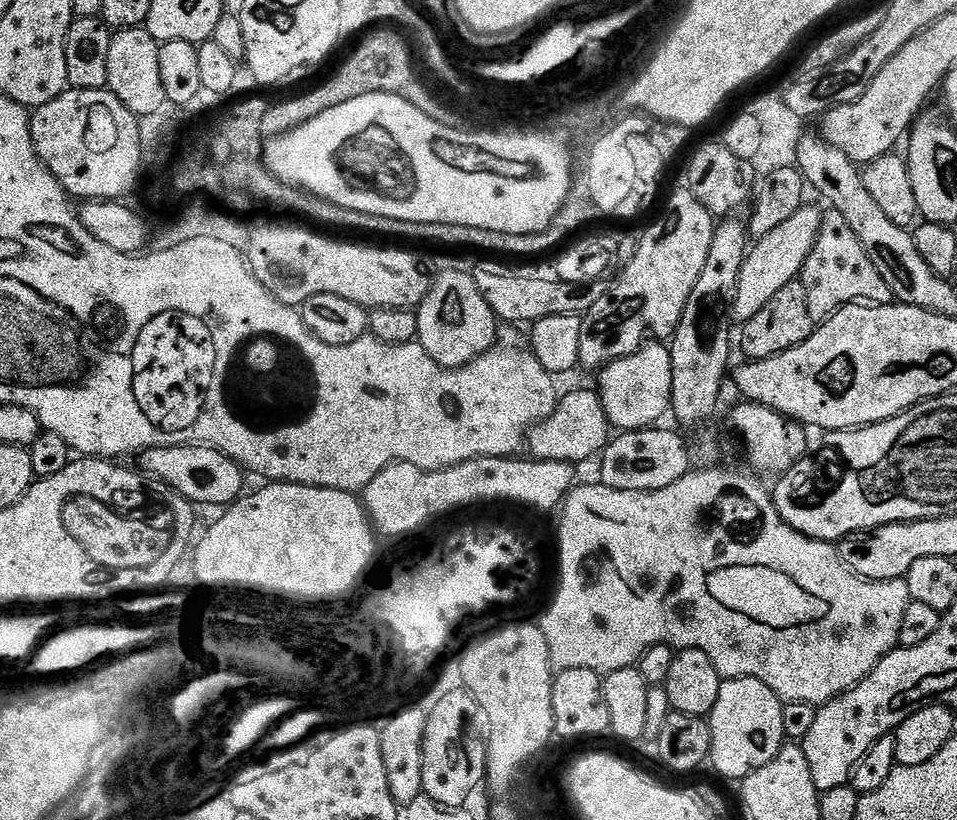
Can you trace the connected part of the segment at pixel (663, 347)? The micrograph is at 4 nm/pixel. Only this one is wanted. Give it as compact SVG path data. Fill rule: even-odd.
M649 342L639 351L599 369L600 401L613 429L637 432L640 428L659 425L672 406L672 349L664 342Z

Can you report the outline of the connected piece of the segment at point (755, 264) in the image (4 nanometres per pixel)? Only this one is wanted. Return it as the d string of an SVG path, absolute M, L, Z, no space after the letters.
M805 206L798 210L798 214L778 226L772 233L766 234L766 238L755 241L744 259L744 265L738 278L738 290L736 291L735 319L747 322L782 290L790 281L797 279L800 271L804 269L806 258L810 258L810 250L814 250L814 242L818 238L818 230L822 219L821 209Z

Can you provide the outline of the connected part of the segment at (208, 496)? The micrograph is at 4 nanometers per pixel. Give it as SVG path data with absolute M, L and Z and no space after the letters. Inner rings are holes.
M204 444L148 448L145 452L139 453L138 460L141 464L139 467L153 480L160 480L166 486L170 486L179 496L196 506L199 504L231 506L241 499L245 491L245 469L235 464L229 456L222 454L217 448L207 448Z

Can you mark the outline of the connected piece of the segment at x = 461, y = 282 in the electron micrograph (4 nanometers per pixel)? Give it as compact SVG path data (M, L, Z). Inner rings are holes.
M448 272L445 276L437 275L426 298L415 309L418 318L418 342L438 362L441 368L461 368L472 360L477 360L484 352L489 352L498 339L498 321L490 310L482 290L478 290L475 275L467 276L464 272Z

